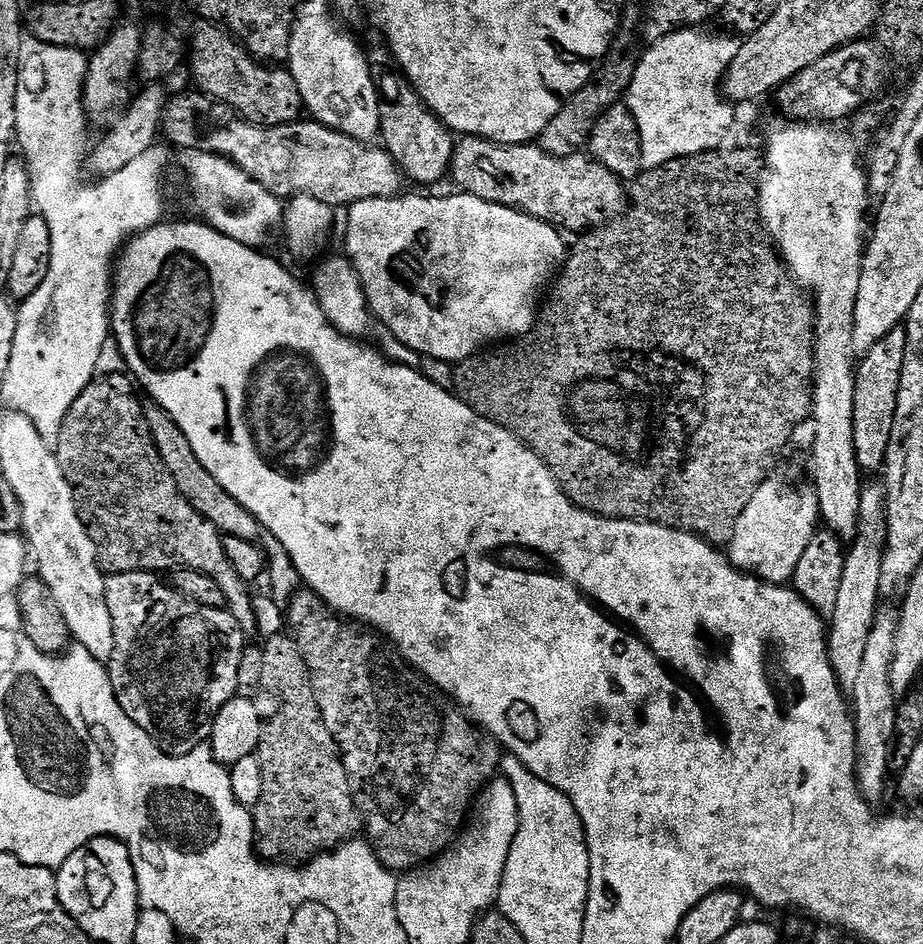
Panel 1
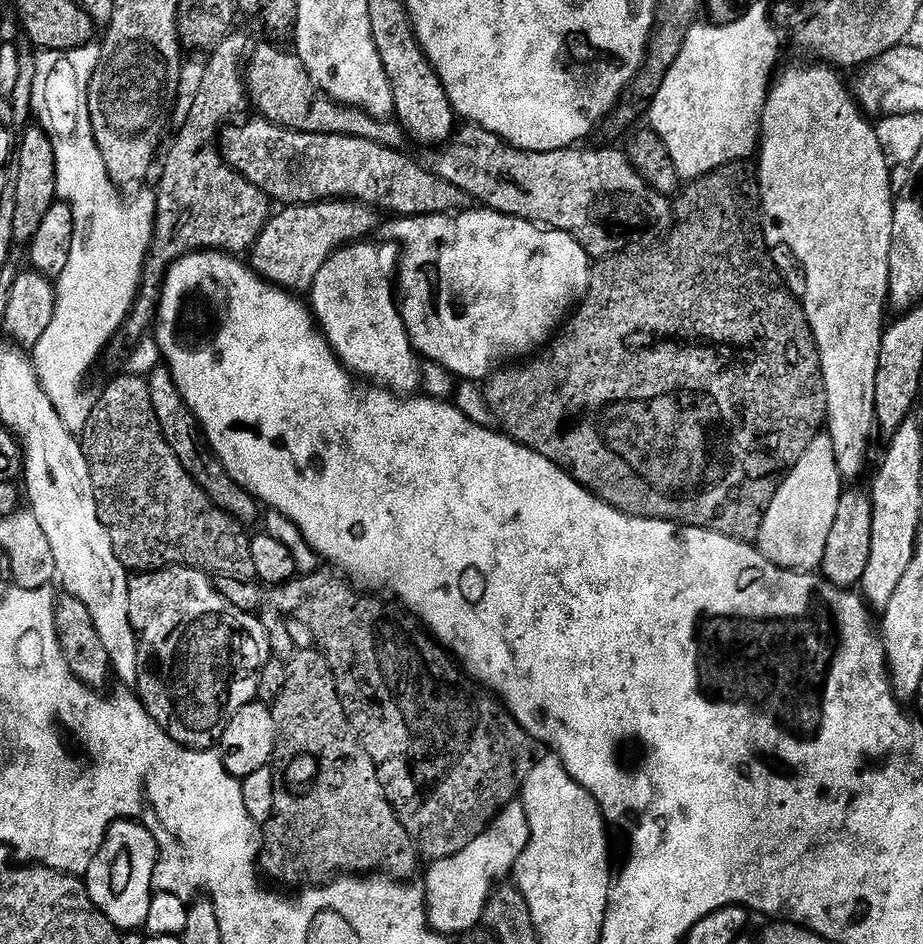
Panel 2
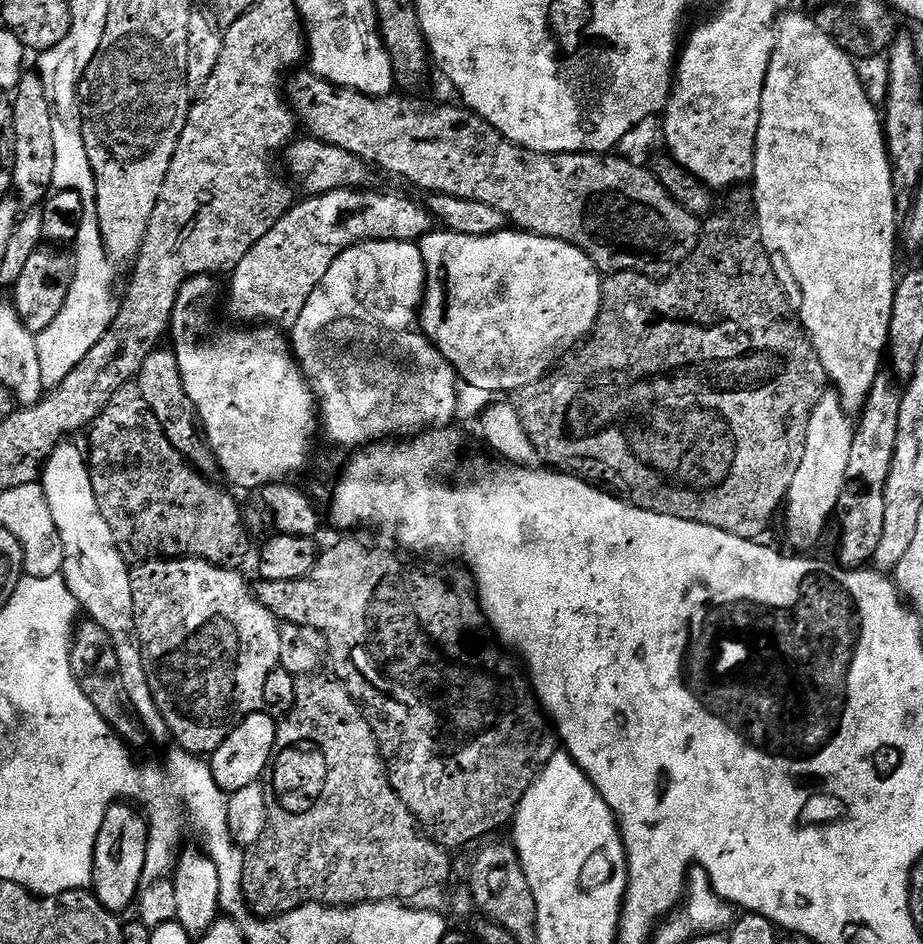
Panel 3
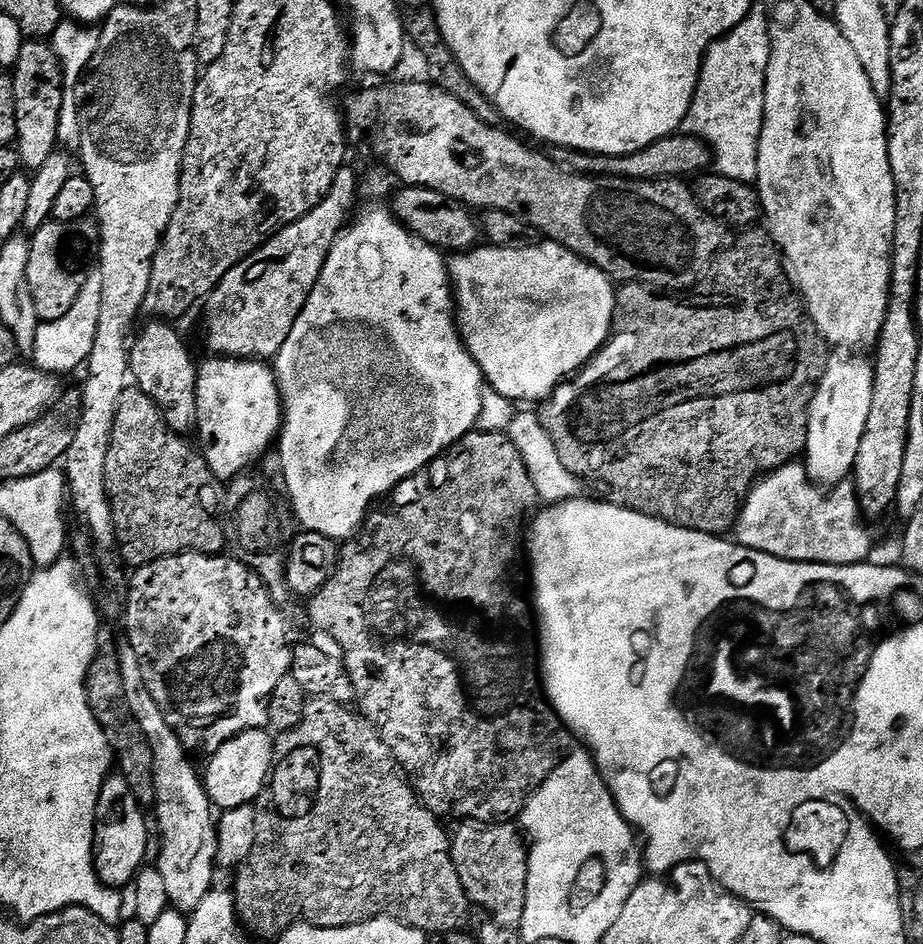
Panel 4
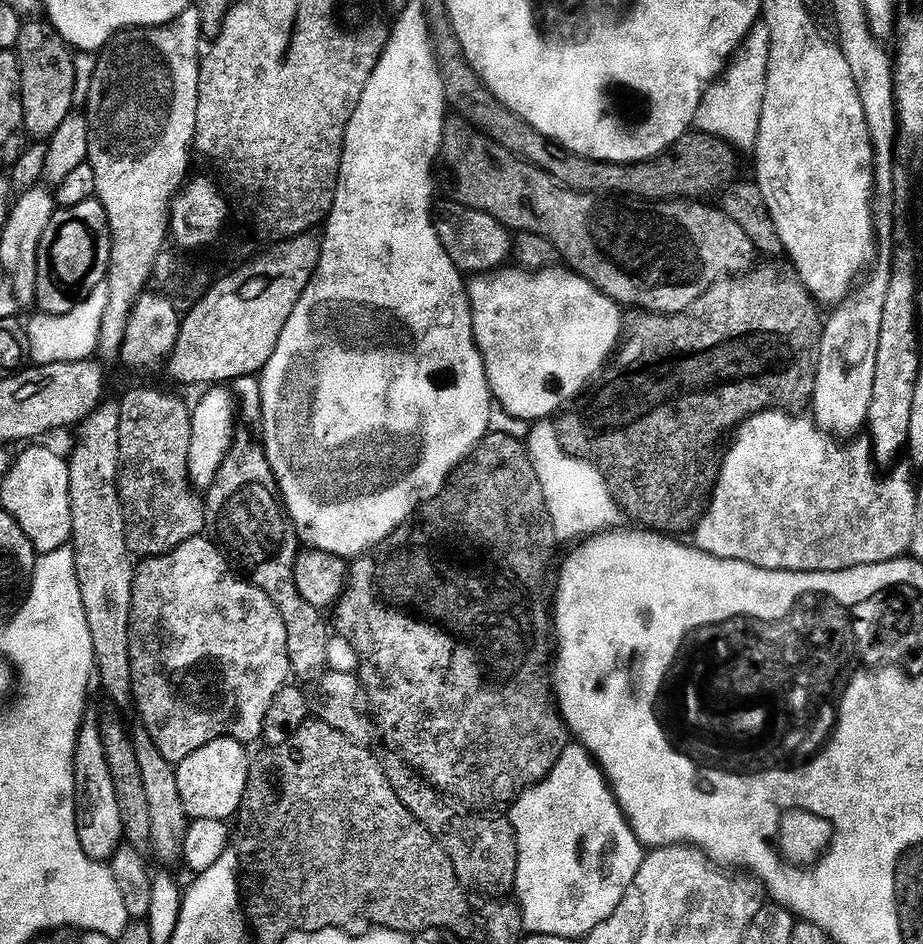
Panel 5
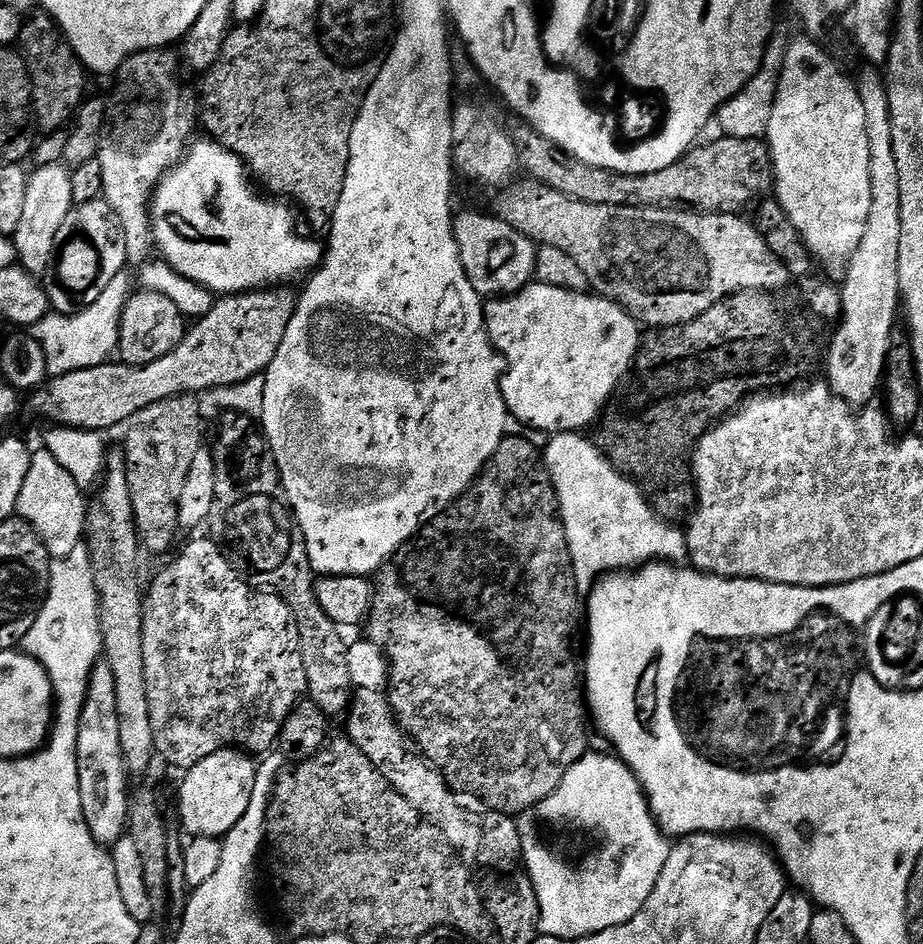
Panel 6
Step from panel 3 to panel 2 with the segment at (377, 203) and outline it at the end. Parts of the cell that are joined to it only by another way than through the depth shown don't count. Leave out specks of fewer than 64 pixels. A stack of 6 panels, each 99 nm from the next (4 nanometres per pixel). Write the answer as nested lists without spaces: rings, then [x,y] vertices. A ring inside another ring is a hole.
[[[343,198],[339,200],[322,200],[319,204],[297,204],[295,206],[281,207],[279,211],[269,219],[268,225],[260,231],[260,237],[258,237],[255,244],[252,245],[250,249],[250,257],[252,256],[252,260],[250,259],[251,267],[259,276],[267,280],[269,284],[281,290],[287,290],[293,294],[307,293],[309,289],[311,289],[314,278],[318,274],[318,270],[322,270],[322,266],[331,258],[333,252],[337,251],[341,246],[347,245],[349,242],[360,242],[365,238],[371,237],[368,235],[376,228],[376,216],[378,216],[377,209],[373,208],[371,204],[363,204],[361,200],[345,200]]]

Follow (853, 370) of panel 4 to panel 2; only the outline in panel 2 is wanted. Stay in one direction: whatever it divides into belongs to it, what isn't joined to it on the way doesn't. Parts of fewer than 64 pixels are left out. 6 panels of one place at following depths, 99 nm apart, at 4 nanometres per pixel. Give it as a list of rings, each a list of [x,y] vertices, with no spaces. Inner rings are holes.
[[[821,434],[810,442],[806,454],[788,471],[778,494],[770,502],[760,527],[758,547],[764,557],[780,568],[816,570],[823,565],[826,540],[838,515],[842,477],[832,437]],[[841,484],[841,485],[840,485]]]

